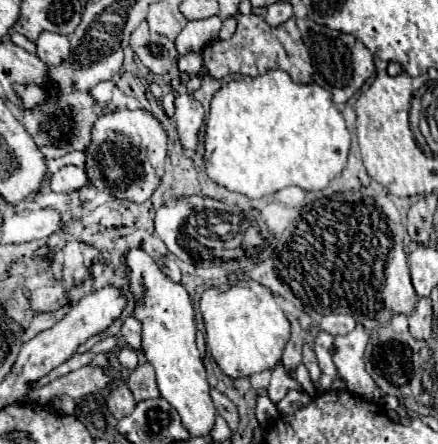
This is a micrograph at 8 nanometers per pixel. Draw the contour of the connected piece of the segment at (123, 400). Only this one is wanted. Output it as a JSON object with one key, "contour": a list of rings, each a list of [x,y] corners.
{"contour":[[[114,381],[112,383],[112,391],[110,391],[110,399],[106,401],[106,407],[108,411],[116,417],[116,419],[122,419],[126,415],[132,413],[132,407],[136,405],[130,389],[126,387],[124,381]]]}

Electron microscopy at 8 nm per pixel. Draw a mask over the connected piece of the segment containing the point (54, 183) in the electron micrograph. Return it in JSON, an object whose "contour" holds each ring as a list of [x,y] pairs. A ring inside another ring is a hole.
{"contour":[[[62,167],[58,173],[52,175],[50,181],[50,189],[54,193],[72,193],[72,191],[80,191],[82,187],[90,185],[84,169],[80,167]]]}

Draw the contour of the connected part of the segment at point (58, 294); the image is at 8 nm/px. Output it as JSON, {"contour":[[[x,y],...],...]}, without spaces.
{"contour":[[[54,283],[54,285],[48,285],[48,287],[36,289],[30,295],[30,305],[36,311],[52,311],[52,309],[64,305],[66,301],[68,301],[66,289],[60,283]]]}

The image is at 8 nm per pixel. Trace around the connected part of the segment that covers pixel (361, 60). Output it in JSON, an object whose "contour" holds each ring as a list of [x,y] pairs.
{"contour":[[[238,13],[236,21],[238,27],[230,39],[216,39],[202,51],[204,67],[212,79],[226,79],[230,75],[258,77],[268,69],[280,69],[286,71],[294,83],[318,83],[334,95],[336,105],[342,105],[376,71],[372,53],[356,37],[332,31],[308,17],[290,17],[278,27],[270,27],[264,17],[254,13]]]}

